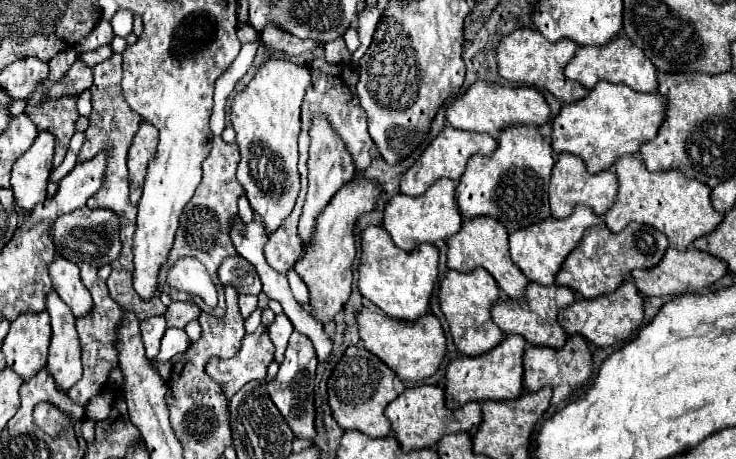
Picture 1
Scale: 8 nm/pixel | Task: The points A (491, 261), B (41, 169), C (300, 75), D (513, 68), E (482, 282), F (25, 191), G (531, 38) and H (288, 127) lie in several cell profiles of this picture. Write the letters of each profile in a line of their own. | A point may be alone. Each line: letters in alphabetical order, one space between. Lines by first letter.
A
B F
C H
D G
E

